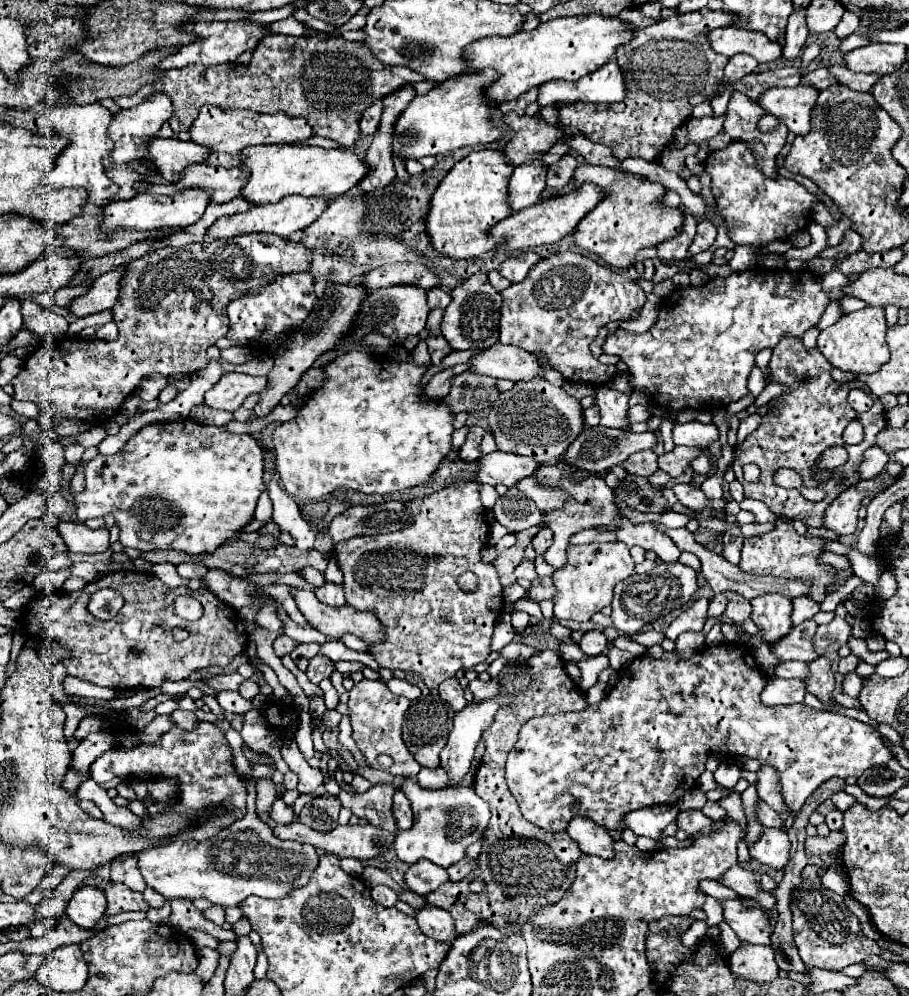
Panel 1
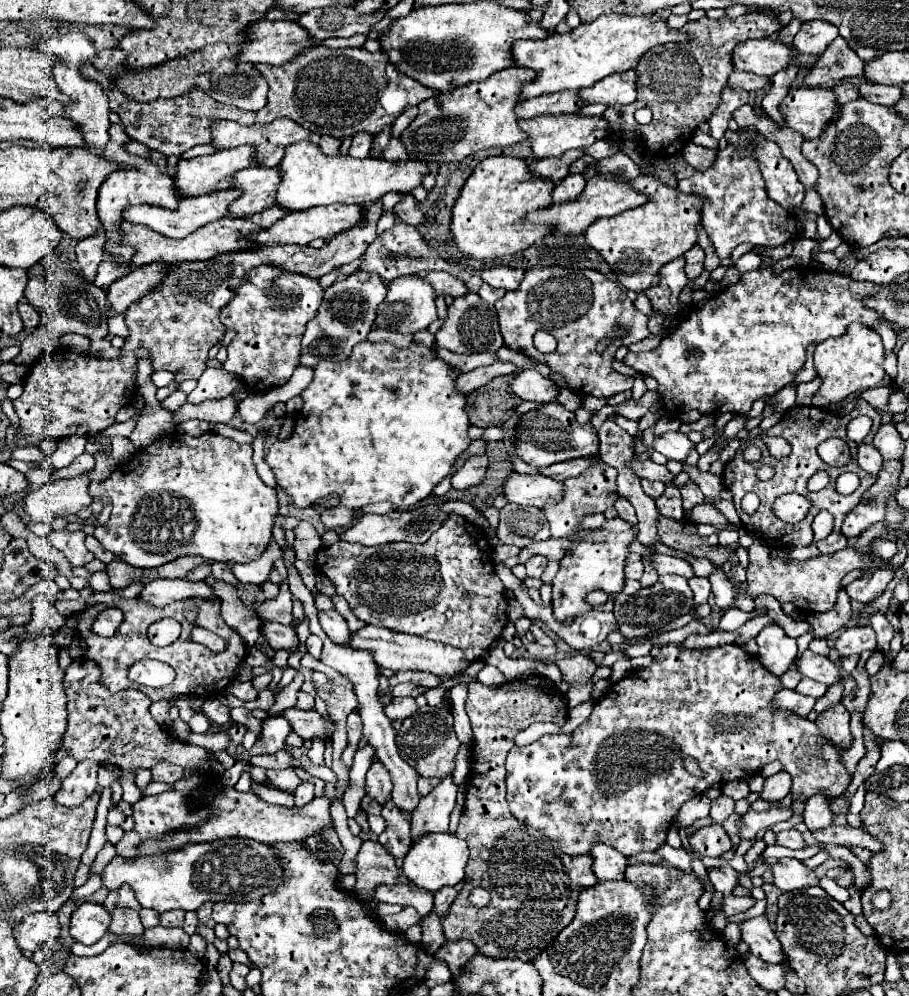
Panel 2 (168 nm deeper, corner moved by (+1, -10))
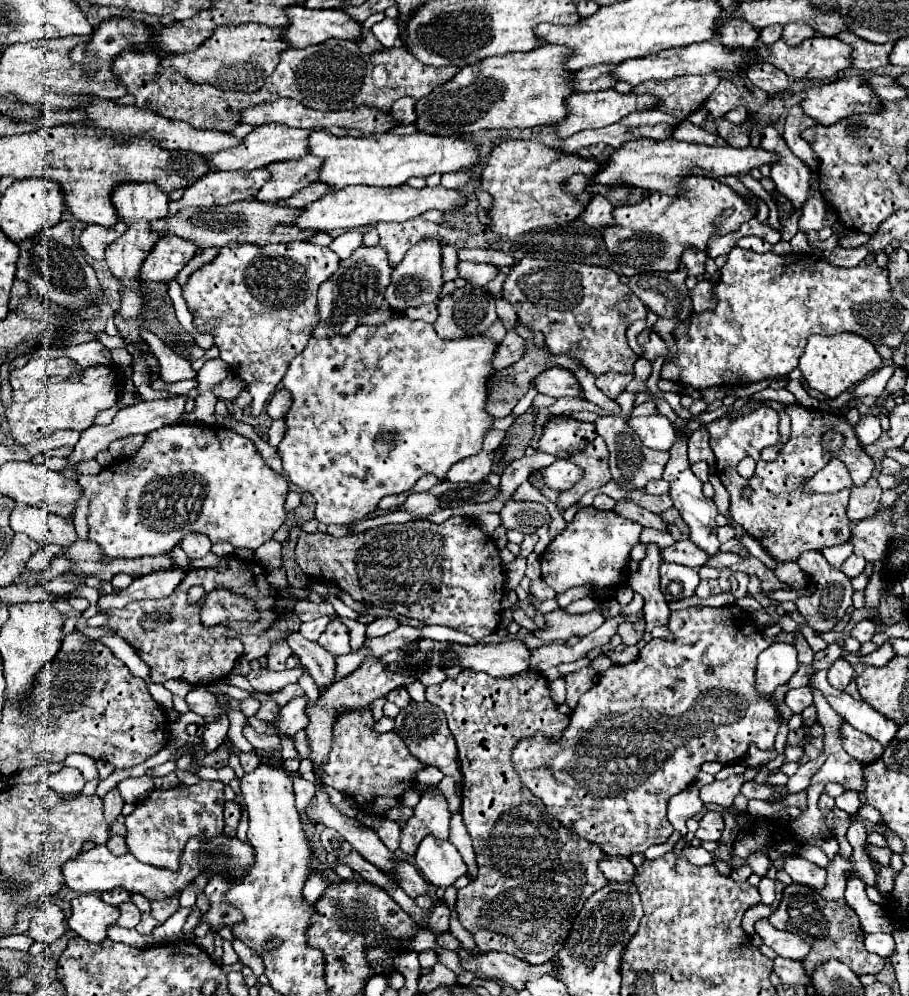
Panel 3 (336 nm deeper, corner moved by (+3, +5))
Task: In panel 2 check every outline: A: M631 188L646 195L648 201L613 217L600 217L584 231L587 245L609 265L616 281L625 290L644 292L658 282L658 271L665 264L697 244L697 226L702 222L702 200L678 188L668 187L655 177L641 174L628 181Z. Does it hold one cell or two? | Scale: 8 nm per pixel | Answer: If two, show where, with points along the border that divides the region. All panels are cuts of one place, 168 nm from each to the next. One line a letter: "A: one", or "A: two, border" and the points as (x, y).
A: one

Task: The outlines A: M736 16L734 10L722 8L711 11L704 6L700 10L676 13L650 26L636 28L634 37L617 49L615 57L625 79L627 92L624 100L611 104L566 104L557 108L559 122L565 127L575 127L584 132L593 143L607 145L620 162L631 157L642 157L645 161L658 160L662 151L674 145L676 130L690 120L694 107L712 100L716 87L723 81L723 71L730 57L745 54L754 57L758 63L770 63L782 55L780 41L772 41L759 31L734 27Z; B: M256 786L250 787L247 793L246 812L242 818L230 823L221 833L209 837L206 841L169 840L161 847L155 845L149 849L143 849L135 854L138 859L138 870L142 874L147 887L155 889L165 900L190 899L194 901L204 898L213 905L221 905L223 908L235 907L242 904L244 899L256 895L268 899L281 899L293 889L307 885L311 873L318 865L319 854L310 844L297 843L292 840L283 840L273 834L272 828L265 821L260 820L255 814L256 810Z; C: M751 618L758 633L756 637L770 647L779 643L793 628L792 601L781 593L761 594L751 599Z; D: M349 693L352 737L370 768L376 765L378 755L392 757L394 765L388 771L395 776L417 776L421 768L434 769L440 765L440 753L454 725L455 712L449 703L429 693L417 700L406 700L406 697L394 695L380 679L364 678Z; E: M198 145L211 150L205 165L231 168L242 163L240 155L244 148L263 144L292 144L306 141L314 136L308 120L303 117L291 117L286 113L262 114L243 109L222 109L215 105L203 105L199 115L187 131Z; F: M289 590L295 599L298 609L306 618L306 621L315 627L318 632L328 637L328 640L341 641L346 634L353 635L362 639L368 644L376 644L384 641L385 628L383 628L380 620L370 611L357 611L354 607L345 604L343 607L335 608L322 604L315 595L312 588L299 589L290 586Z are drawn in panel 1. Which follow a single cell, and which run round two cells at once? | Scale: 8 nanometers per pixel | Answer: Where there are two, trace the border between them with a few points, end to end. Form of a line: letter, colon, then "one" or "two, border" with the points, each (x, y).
A: two, border (733, 24), (713, 28), (707, 33), (711, 47), (728, 58)
B: one
C: one
D: two, border (410, 701), (401, 723), (401, 736), (403, 744), (421, 767)
E: one
F: one

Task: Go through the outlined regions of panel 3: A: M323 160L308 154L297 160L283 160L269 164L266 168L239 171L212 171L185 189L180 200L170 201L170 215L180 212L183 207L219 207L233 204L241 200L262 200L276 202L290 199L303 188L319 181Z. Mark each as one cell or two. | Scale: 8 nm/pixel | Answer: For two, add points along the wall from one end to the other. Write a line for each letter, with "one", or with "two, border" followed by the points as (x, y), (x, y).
A: two, border (266, 167), (270, 173), (270, 178), (254, 194), (254, 198)

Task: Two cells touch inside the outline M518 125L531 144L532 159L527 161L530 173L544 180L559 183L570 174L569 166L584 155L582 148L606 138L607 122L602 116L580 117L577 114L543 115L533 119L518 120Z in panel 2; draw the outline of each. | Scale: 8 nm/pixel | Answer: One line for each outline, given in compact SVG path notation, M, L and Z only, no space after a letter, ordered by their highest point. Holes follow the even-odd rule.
M577 114L543 115L533 119L518 120L518 125L531 144L532 159L539 161L547 158L559 158L566 151L582 151L582 148L606 138L607 122L602 116L580 117Z
M570 150L559 158L547 158L539 161L530 159L527 161L530 173L544 180L552 180L554 184L559 183L570 174L569 166L584 155L582 151Z

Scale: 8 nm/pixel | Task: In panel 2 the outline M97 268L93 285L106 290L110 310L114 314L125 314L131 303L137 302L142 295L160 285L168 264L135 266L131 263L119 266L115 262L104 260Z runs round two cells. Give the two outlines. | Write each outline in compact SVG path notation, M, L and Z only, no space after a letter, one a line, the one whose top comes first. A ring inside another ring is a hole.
M104 260L99 264L99 267L97 267L98 272L93 280L93 285L98 287L98 289L107 290L107 287L109 287L111 283L114 283L114 281L117 281L117 279L121 277L125 277L129 272L134 271L136 267L137 266L132 265L132 263L126 264L126 266L119 266L115 262Z
M160 263L137 266L125 277L111 283L106 290L110 310L114 314L125 314L131 303L137 302L142 295L160 285L162 275L167 269L168 264Z

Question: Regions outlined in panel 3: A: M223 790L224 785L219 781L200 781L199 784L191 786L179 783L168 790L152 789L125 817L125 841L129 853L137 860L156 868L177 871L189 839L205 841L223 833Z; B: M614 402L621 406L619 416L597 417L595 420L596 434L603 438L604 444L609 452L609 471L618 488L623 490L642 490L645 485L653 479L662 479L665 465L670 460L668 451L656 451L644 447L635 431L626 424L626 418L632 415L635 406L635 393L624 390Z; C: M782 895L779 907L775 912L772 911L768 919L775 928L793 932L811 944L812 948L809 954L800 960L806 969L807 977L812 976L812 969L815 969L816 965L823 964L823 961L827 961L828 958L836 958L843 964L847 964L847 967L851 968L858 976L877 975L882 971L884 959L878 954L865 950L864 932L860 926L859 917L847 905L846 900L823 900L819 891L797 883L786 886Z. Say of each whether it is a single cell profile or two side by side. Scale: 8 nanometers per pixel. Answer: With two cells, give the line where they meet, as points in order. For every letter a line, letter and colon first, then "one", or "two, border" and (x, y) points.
A: one
B: one
C: one

